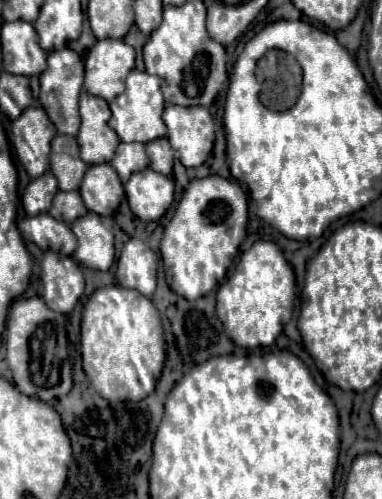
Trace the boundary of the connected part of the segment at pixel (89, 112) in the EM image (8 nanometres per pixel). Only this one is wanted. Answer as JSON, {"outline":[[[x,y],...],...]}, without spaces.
{"outline":[[[83,91],[79,99],[79,113],[81,129],[77,135],[77,143],[83,161],[87,161],[87,165],[109,163],[119,145],[119,137],[107,125],[107,121],[111,119],[107,101]]]}

